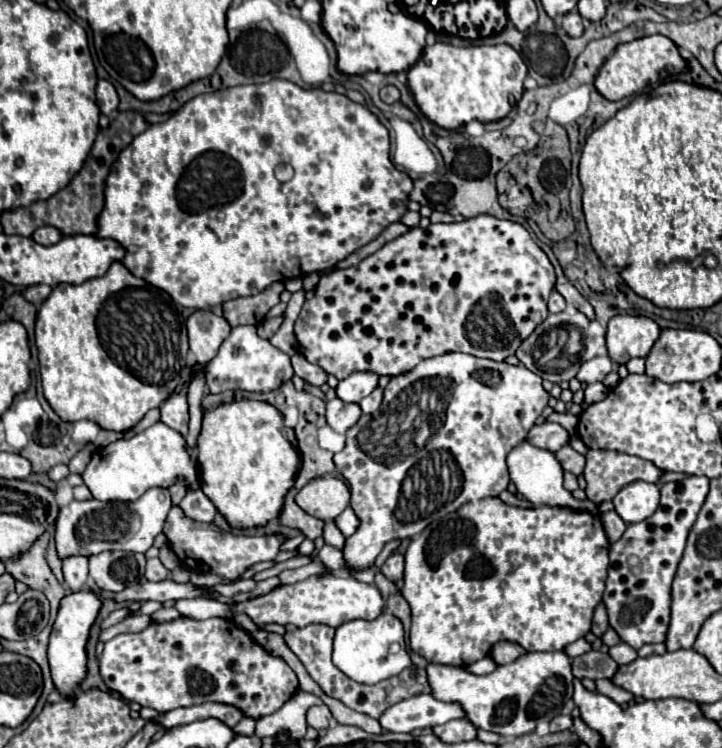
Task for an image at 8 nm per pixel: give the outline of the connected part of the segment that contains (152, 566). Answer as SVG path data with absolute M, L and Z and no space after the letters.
M150 558L146 562L146 578L152 580L152 582L158 582L158 580L164 580L168 576L168 570L162 566L162 562L158 558Z

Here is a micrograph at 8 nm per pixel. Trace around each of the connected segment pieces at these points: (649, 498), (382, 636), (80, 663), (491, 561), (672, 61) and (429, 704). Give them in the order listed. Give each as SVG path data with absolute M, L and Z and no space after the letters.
M636 480L628 486L624 486L616 496L614 496L614 506L618 516L628 522L642 522L648 516L652 516L660 504L660 488L650 482Z
M382 612L374 620L352 620L342 624L334 636L334 664L352 680L362 684L376 684L380 680L388 680L398 676L404 668L412 666L410 654L404 642L404 628L396 616L390 612Z
M90 586L82 588L78 592L66 594L60 600L60 608L58 608L58 616L56 622L52 626L52 634L50 634L50 644L48 644L48 660L50 660L50 668L52 668L52 680L56 690L64 696L64 698L74 698L80 690L80 684L86 680L88 676L88 654L86 654L86 644L88 644L88 636L90 636L90 628L94 626L98 612L102 608L102 600L100 594L96 594Z
M490 496L486 500L472 500L470 504L464 504L458 508L458 512L452 512L450 516L444 516L442 520L426 526L422 534L412 538L408 550L406 550L406 570L404 570L404 588L402 596L408 600L412 610L412 628L410 628L410 648L424 656L428 662L436 664L452 664L452 666L468 666L484 656L490 654L490 648L500 640L510 640L520 644L528 652L552 652L552 650L564 650L568 644L584 638L590 632L594 608L602 602L602 594L606 588L606 576L608 576L608 548L610 542L604 534L600 516L586 510L572 510L572 508L550 508L550 506L536 506L536 508L518 508L508 506L500 498Z
M644 36L636 38L628 44L620 44L612 56L602 64L598 76L594 80L596 90L608 100L622 100L636 92L642 92L644 86L652 82L660 82L670 74L678 74L686 70L684 58L678 54L676 44L666 36Z
M420 694L390 706L380 716L380 724L388 732L412 732L414 728L434 728L454 718L466 718L466 712L462 712L458 704L434 700L430 694Z

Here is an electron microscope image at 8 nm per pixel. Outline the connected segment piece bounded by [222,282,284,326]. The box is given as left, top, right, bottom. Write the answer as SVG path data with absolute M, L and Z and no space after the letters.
M274 282L274 284L270 284L270 288L262 290L256 296L228 300L226 304L222 304L224 318L232 326L240 326L240 324L260 324L262 318L264 318L264 314L274 304L280 302L280 292L282 290L284 290L284 282Z

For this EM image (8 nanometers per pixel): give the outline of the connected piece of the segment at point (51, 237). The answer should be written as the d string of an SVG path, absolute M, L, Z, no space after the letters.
M40 226L36 228L36 232L32 234L32 238L38 242L38 244L44 244L44 246L50 246L50 244L56 244L62 234L54 228L54 226Z

